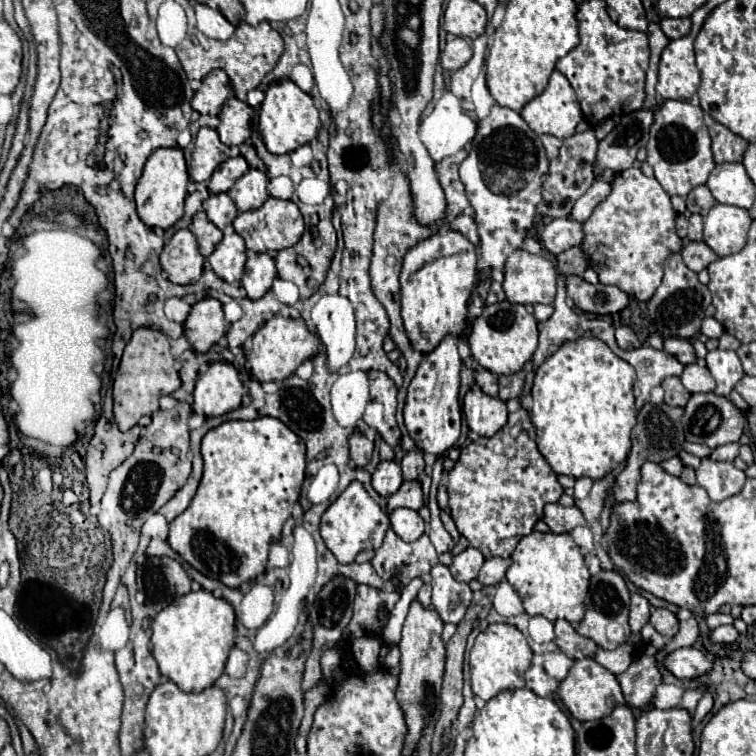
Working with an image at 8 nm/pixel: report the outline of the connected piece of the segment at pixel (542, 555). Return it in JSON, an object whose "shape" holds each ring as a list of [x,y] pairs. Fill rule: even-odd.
{"shape":[[[538,533],[522,537],[512,553],[512,565],[506,571],[508,583],[520,595],[526,613],[542,615],[548,621],[566,619],[570,623],[580,623],[584,615],[584,599],[588,591],[590,573],[580,553],[580,547],[568,533]]]}

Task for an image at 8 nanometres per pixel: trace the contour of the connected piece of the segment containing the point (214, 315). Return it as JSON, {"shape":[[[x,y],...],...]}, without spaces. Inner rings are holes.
{"shape":[[[202,299],[192,305],[192,311],[184,323],[184,335],[196,353],[206,353],[212,345],[226,335],[230,323],[222,313],[222,303],[216,299]]]}

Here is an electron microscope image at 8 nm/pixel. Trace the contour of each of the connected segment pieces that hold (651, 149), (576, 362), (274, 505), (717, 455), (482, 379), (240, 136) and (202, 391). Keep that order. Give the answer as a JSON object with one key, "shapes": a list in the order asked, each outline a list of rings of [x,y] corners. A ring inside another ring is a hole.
{"shapes":[[[[668,99],[654,111],[654,123],[650,127],[648,139],[648,163],[652,165],[658,183],[668,195],[686,197],[690,189],[704,185],[710,171],[714,169],[714,159],[710,151],[710,133],[704,125],[704,111],[690,105],[688,101]]],[[[600,339],[566,341],[552,357],[548,357],[540,365],[534,377],[534,407],[530,413],[538,435],[538,449],[558,475],[570,475],[576,479],[590,477],[598,481],[628,457],[632,447],[630,433],[636,425],[632,385],[634,367],[630,367],[630,363],[626,363],[624,359],[618,359],[618,355],[614,355],[612,349],[606,347],[606,343],[602,343]]],[[[258,417],[254,421],[226,421],[210,429],[201,442],[203,475],[190,507],[170,523],[170,547],[208,579],[216,579],[226,587],[242,583],[264,573],[272,543],[280,541],[282,527],[292,515],[292,507],[300,497],[306,471],[306,445],[280,419]]],[[[728,443],[728,445],[716,447],[710,457],[712,457],[714,461],[734,461],[734,459],[738,457],[738,449],[740,449],[740,443]]],[[[486,369],[476,371],[476,383],[482,391],[486,391],[486,395],[490,397],[498,397],[498,377]]],[[[230,95],[220,113],[220,125],[218,125],[220,141],[224,145],[242,145],[244,141],[248,141],[252,133],[252,117],[254,109],[248,103]]],[[[218,361],[212,363],[208,371],[196,381],[192,409],[204,417],[218,417],[238,409],[244,393],[244,385],[238,379],[234,365]]]]}

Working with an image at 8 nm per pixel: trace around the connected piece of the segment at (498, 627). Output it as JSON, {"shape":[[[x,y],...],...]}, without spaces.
{"shape":[[[492,623],[476,637],[468,663],[470,663],[472,691],[484,701],[488,701],[500,691],[524,687],[524,673],[532,663],[532,649],[528,647],[528,639],[514,625]]]}

